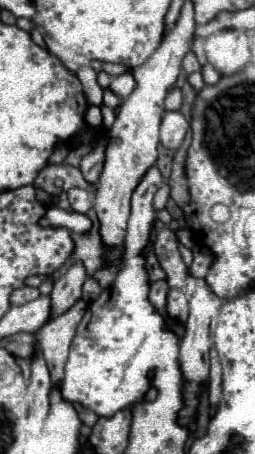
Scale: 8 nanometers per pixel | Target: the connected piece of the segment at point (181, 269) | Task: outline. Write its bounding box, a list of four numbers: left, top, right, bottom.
[154,228,188,290]

